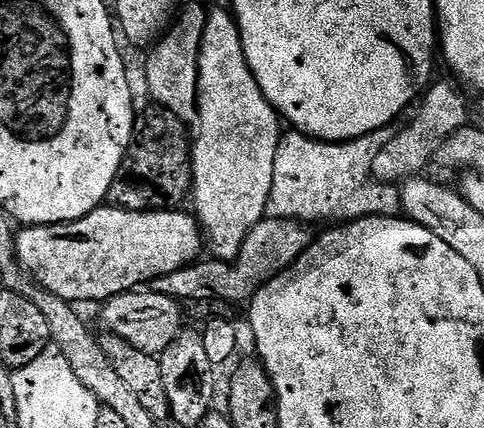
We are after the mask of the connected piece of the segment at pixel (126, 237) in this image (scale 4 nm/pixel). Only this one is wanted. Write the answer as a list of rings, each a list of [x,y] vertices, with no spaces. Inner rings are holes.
[[[105,204],[100,209],[90,212],[73,222],[59,222],[53,226],[24,226],[16,235],[16,258],[30,275],[32,281],[44,290],[49,290],[54,296],[73,304],[81,304],[80,302],[103,304],[114,296],[143,287],[140,286],[143,282],[144,285],[150,284],[155,278],[161,278],[170,272],[178,272],[183,266],[189,265],[201,257],[200,249],[203,251],[206,246],[206,238],[202,233],[202,227],[191,213],[188,213],[189,215],[183,214],[182,211],[183,209],[180,208],[171,210],[122,210],[115,204]]]

